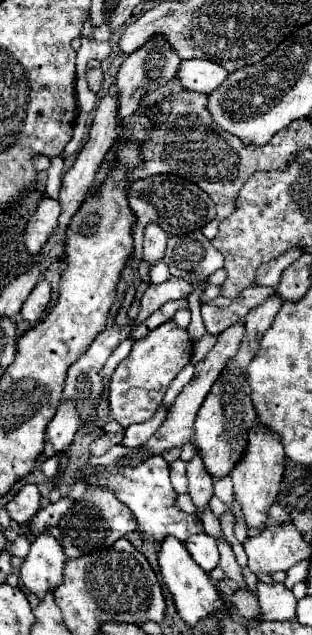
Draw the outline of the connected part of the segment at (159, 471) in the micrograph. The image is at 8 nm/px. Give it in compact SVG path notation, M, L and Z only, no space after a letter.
M150 457L150 461L140 463L138 467L106 467L106 471L98 469L100 487L114 489L120 501L128 505L132 515L138 521L138 533L148 541L162 543L166 537L176 537L186 543L186 539L194 533L202 533L202 521L194 515L188 515L176 507L176 491L170 485L170 465L162 457Z

